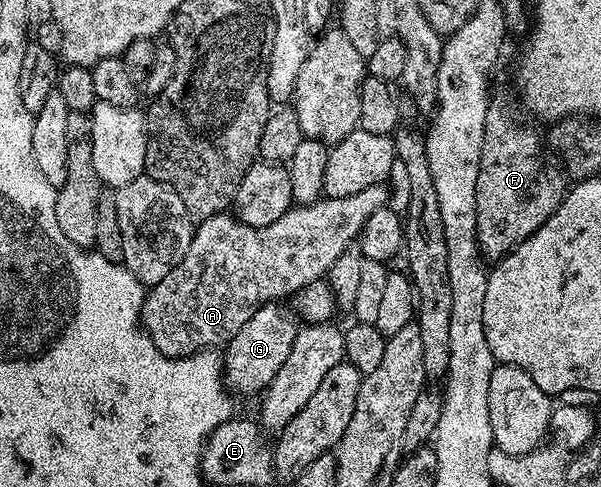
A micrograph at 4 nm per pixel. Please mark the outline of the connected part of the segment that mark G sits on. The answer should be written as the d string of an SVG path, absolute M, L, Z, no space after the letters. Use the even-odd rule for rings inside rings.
M280 302L265 303L231 337L231 341L223 348L223 378L230 392L241 395L260 396L266 387L271 385L275 373L287 361L287 353L291 353L291 345L295 345L295 337L299 330L299 320L288 306ZM289 310L289 311L288 311ZM238 391L238 392L237 392Z

